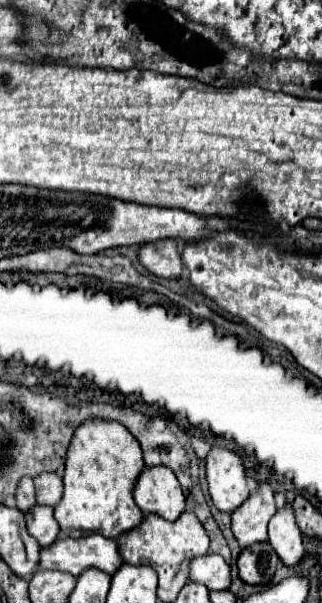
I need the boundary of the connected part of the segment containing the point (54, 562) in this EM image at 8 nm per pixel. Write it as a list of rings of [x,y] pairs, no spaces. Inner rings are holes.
[[[89,535],[81,539],[63,537],[53,545],[53,549],[41,549],[41,569],[67,571],[79,577],[85,569],[99,569],[113,575],[123,565],[119,545],[115,539],[101,535]]]

